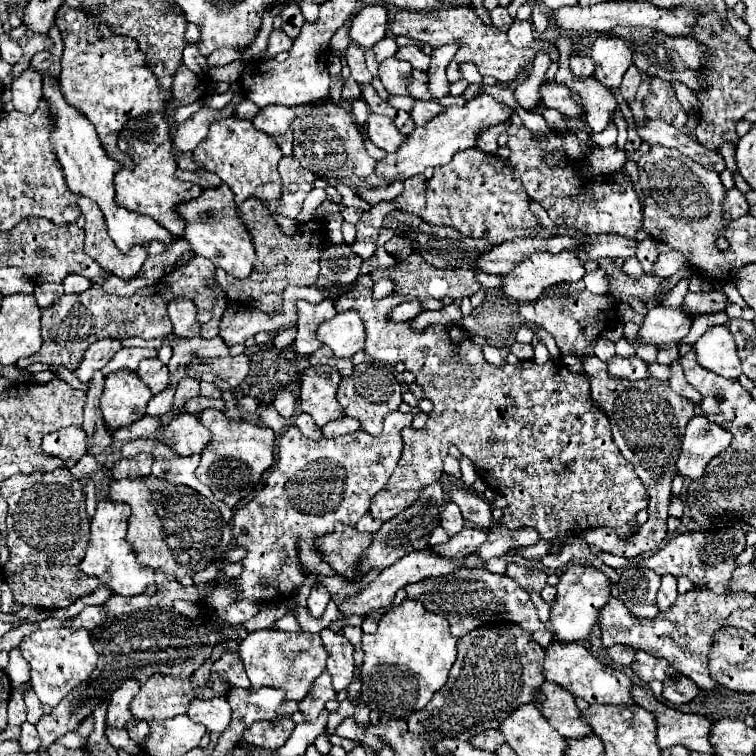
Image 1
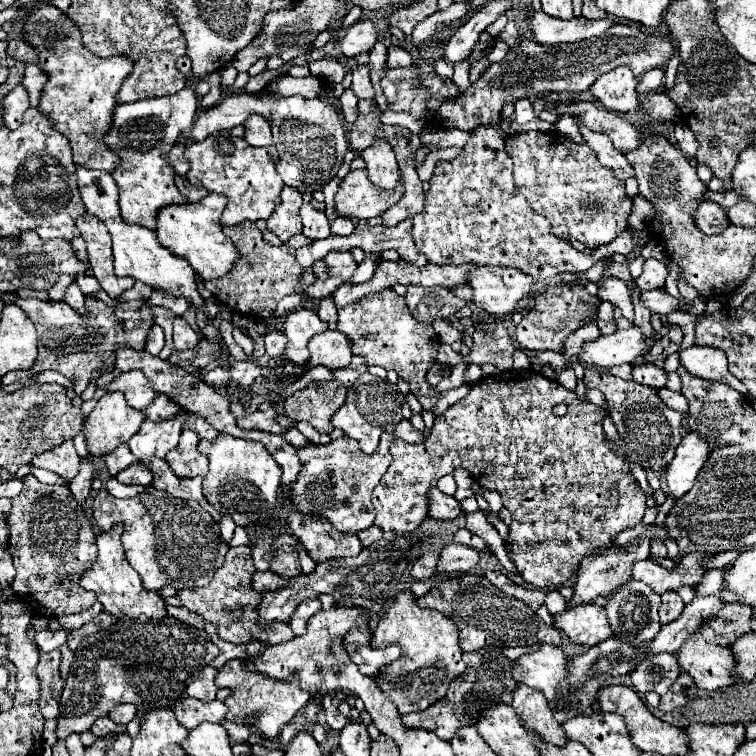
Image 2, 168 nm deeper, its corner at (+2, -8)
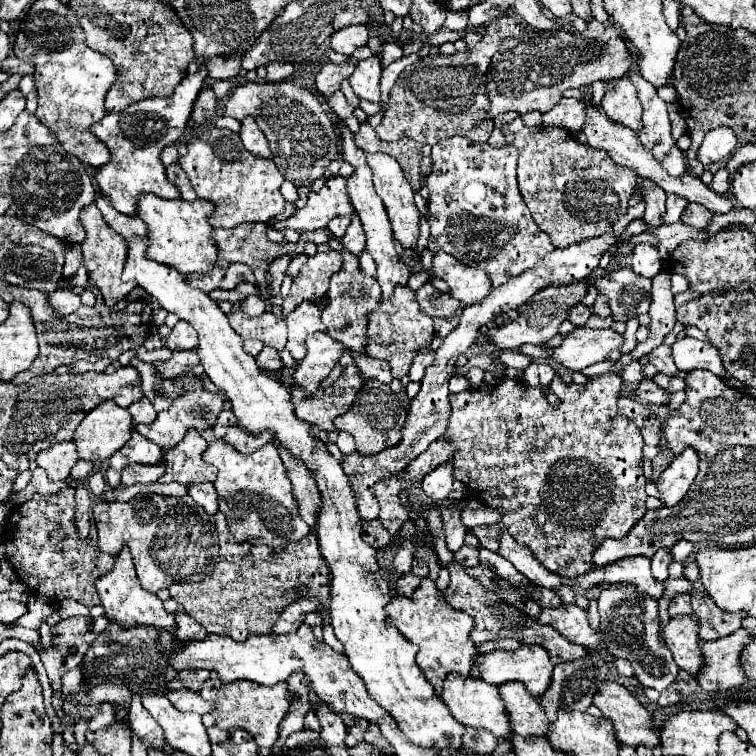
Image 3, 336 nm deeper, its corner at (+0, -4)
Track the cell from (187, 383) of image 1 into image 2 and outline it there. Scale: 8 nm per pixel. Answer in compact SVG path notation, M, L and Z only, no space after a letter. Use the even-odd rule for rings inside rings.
M157 394L155 400L153 400L153 404L145 410L145 416L149 420L171 420L179 412L185 412L185 410L179 404L175 404L173 400L169 400L169 396Z

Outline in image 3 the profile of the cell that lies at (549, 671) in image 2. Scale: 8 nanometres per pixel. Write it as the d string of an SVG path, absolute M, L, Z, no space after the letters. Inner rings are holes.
M519 646L517 650L499 650L497 648L493 652L487 652L487 654L479 656L481 680L485 680L487 684L493 684L493 686L517 680L517 682L523 682L525 688L533 696L541 696L547 690L547 684L551 682L551 672L553 672L551 658L539 646Z

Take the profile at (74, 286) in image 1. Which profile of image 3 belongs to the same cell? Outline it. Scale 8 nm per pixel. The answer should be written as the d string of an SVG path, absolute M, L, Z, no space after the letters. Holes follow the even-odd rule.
M55 290L53 294L47 296L51 308L55 308L57 312L65 314L73 314L79 306L81 306L81 298L77 294L73 294L73 290Z

